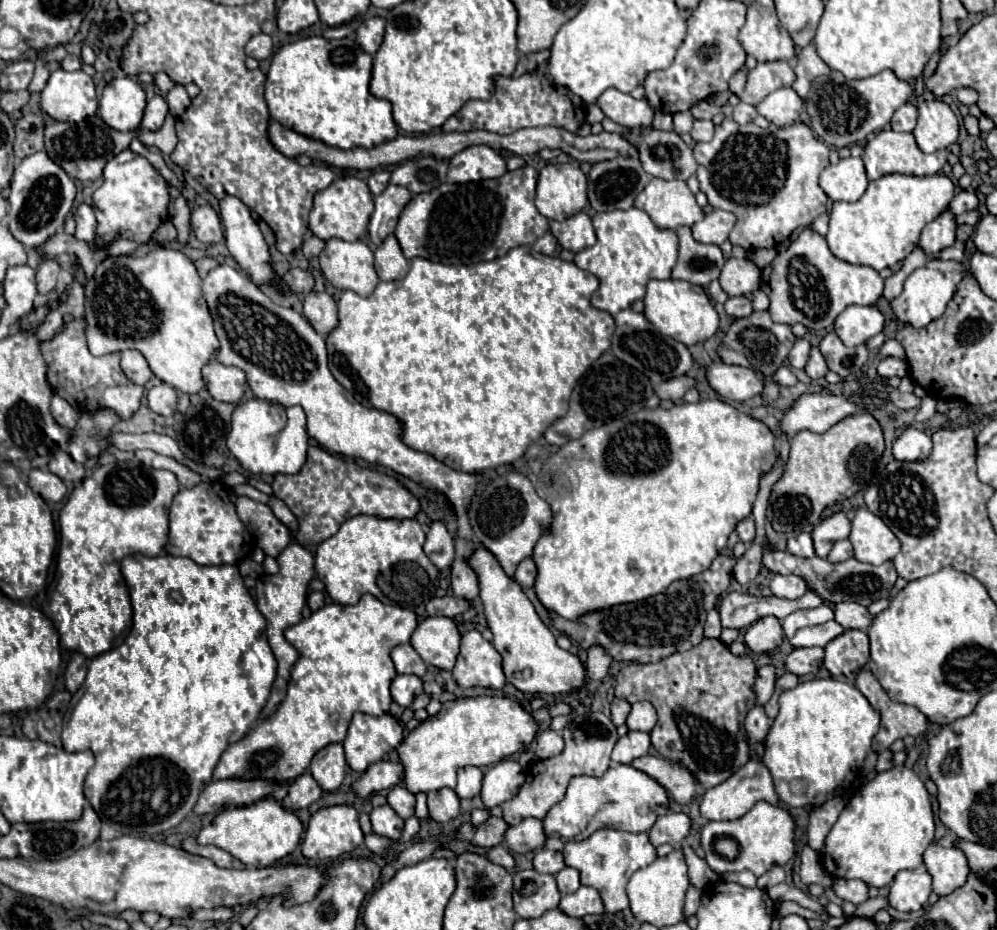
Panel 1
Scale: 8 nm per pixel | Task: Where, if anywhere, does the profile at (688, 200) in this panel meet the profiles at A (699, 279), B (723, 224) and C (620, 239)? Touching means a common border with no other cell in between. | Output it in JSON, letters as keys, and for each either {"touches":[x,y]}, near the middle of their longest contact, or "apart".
{"A":{"touches":[683,225]},"B":{"touches":[698,221]},"C":{"touches":[653,221]}}

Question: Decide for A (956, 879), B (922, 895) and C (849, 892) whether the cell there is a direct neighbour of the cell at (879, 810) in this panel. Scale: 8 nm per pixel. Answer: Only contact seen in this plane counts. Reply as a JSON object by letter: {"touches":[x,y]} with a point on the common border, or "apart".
{"A":{"touches":[923,853]},"B":{"touches":[904,869]},"C":{"touches":[853,878]}}

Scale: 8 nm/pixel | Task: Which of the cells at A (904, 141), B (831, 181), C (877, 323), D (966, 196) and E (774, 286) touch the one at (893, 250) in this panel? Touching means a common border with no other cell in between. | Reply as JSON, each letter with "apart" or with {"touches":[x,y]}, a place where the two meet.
{"A":{"touches":[904,173]},"B":{"touches":[853,201]},"C":"apart","D":{"touches":[952,199]},"E":{"touches":[848,261]}}

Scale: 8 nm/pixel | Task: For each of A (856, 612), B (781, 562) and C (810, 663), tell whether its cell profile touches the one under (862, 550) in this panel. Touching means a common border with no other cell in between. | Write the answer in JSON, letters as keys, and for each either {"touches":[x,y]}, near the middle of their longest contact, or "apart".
{"A":"apart","B":{"touches":[871,563]},"C":"apart"}

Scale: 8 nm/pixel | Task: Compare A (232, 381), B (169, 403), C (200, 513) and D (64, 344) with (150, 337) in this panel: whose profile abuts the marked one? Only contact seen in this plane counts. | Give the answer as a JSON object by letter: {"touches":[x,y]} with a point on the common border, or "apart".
{"A":{"touches":[202,373]},"B":{"touches":[169,385]},"C":"apart","D":{"touches":[89,348]}}

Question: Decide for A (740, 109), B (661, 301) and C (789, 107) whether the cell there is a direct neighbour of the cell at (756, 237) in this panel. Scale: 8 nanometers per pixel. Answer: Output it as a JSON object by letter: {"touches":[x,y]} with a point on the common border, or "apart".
{"A":{"touches":[740,123]},"B":"apart","C":{"touches":[789,125]}}

